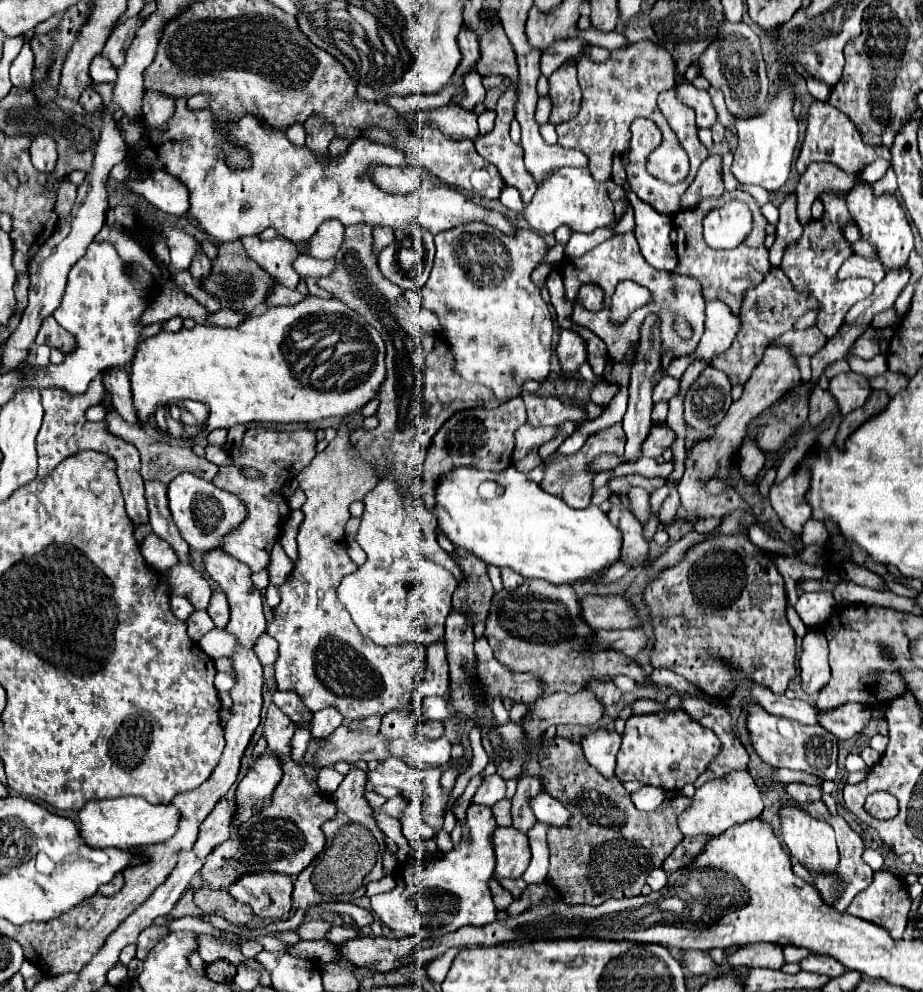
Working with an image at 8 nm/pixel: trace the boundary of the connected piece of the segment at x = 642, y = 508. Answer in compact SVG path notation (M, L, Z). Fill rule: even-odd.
M635 488L635 494L627 494L629 504L631 504L631 514L645 526L651 518L651 510L649 510L649 492L645 492L643 488Z

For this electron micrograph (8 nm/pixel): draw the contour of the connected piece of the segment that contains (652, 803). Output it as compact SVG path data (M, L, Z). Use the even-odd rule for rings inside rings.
M643 786L631 794L631 802L643 812L653 812L665 802L665 792L667 790L657 786Z

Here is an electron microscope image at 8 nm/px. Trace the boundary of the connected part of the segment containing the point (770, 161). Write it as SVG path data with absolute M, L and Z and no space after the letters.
M779 88L769 108L747 120L735 120L735 130L739 136L739 148L733 158L733 176L745 184L759 184L765 190L779 190L791 172L793 150L797 146L797 120L791 114L793 92L789 88Z

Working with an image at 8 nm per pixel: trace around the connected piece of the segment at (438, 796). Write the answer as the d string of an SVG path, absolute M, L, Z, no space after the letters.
M387 758L383 760L377 770L369 772L369 780L373 786L393 786L405 800L405 804L421 804L423 806L423 816L431 828L443 828L443 818L445 818L445 808L451 796L451 790L443 790L439 784L439 770L415 770L401 762L399 758Z

